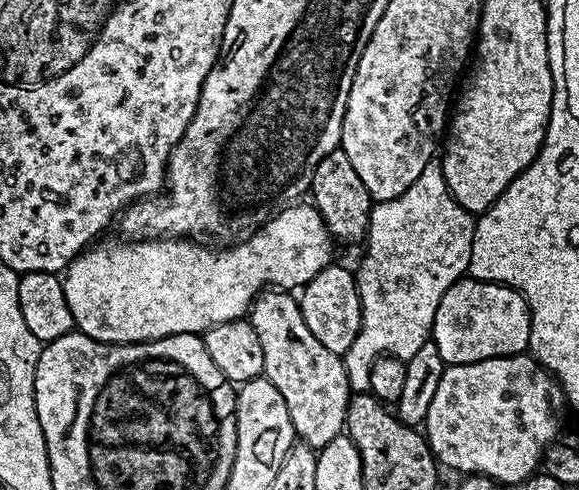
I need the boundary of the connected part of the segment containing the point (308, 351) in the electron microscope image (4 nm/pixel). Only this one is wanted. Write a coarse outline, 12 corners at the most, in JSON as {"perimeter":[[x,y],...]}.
{"perimeter":[[298,299],[251,305],[263,375],[296,437],[318,450],[344,435],[353,395],[340,353],[305,326]]}

